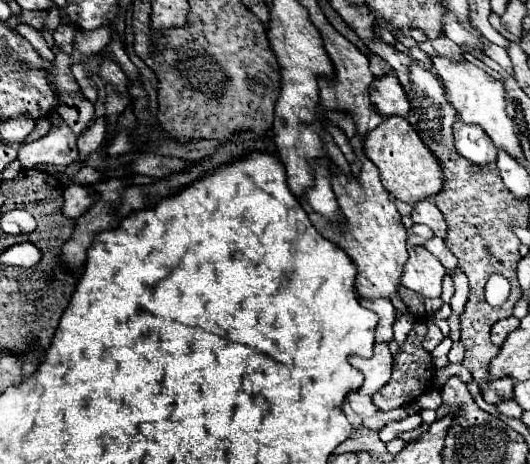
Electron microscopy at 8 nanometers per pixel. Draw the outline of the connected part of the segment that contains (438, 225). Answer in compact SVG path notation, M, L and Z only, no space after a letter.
M420 201L420 203L414 205L414 209L412 209L412 221L414 223L428 225L438 237L444 237L446 235L444 217L438 211L438 207L434 203L430 203L430 201Z

